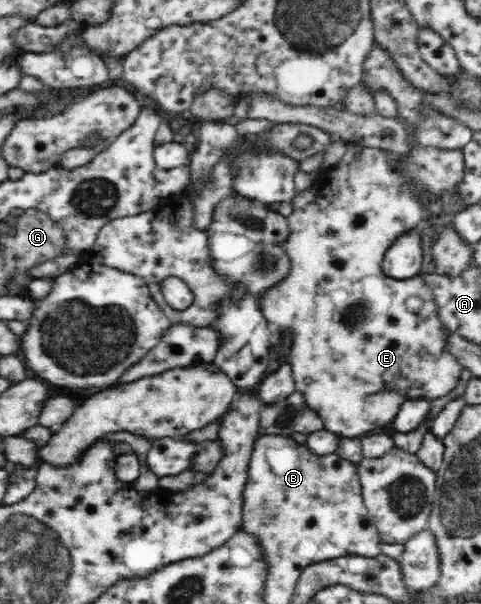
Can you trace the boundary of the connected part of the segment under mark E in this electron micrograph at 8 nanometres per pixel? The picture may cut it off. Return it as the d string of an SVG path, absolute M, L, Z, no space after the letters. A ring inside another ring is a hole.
M348 143L347 151L343 158L334 166L325 171L325 179L322 179L329 185L329 189L337 191L335 199L305 199L305 190L297 191L291 201L293 207L292 213L287 216L289 239L285 243L280 243L284 255L288 257L288 270L286 274L272 286L267 286L256 299L256 305L260 309L261 315L267 318L267 321L278 329L284 330L284 335L291 337L291 347L289 347L289 365L292 368L292 376L295 379L296 392L299 392L304 399L304 405L316 413L316 416L323 421L324 429L329 432L338 434L343 438L360 439L367 433L373 433L376 429L381 429L387 424L392 423L396 414L401 408L401 404L415 397L423 397L428 400L437 399L449 395L457 387L461 380L462 366L456 361L456 358L446 349L445 337L450 331L441 324L441 318L437 314L437 304L431 288L425 284L423 276L417 277L411 283L398 281L385 275L381 263L385 252L394 244L399 236L405 235L419 227L423 219L423 211L419 203L415 201L413 189L407 183L407 177L393 173L387 155L379 149L360 146L355 143ZM415 297L423 303L421 313L411 313L407 307L407 301Z

